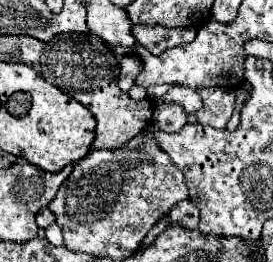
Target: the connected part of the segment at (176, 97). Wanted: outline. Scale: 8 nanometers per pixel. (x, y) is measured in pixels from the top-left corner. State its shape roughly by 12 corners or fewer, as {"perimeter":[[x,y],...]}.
{"perimeter":[[172,87],[160,103],[180,103],[186,113],[202,109],[202,99],[190,87]]}

